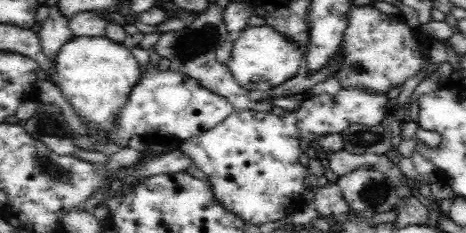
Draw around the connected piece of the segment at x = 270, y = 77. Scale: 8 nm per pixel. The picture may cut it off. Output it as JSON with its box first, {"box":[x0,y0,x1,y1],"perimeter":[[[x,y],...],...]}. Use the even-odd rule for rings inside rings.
{"box":[228,25,305,91],"perimeter":[[[270,25],[248,27],[237,35],[232,55],[228,59],[228,69],[240,86],[248,91],[270,91],[288,79],[296,77],[300,65],[305,61],[305,51],[298,48],[288,35]]]}

